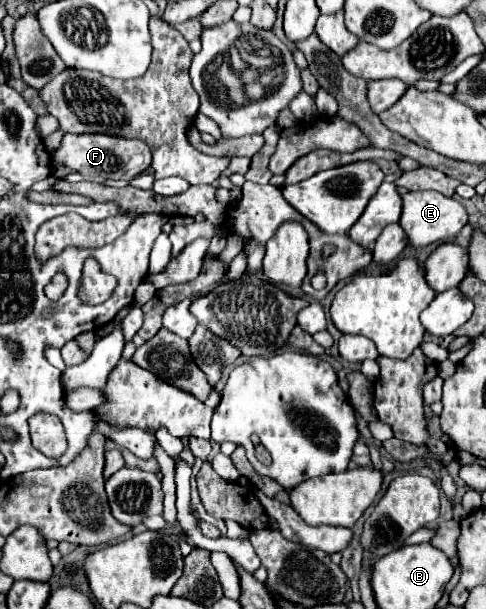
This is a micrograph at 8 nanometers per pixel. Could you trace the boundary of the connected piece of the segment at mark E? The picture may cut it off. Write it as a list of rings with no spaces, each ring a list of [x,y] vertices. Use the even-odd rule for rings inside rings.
[[[408,191],[402,195],[402,199],[404,199],[404,209],[400,225],[406,231],[410,245],[414,247],[426,247],[436,241],[452,239],[468,223],[468,213],[462,207],[462,203],[438,191]]]

